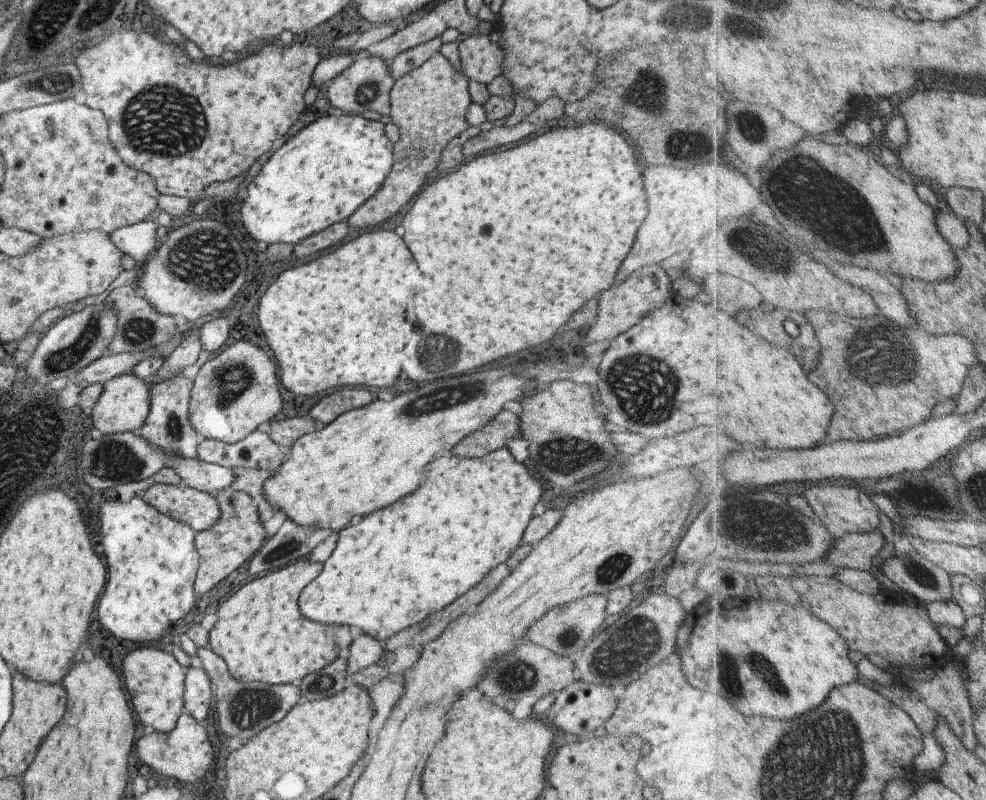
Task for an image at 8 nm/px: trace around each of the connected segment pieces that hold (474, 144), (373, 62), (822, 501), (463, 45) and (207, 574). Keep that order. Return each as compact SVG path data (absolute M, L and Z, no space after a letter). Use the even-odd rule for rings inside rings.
M521 121L513 127L505 127L499 123L485 126L476 136L467 139L461 149L462 155L469 159L471 156L477 156L487 150L499 149L511 146L514 142L533 136L537 132L536 126L528 122Z
M359 56L355 57L339 74L332 78L327 86L327 98L331 105L336 106L345 113L353 113L357 115L367 112L367 110L376 110L381 115L388 114L389 108L389 91L395 82L388 73L387 63L377 57Z
M823 484L823 486L813 486L805 490L804 496L808 504L816 512L819 519L825 525L834 524L839 526L845 534L869 533L875 531L879 526L879 508L869 495L862 489L854 488L853 484L841 486L841 484Z
M488 34L471 35L457 43L459 71L467 80L487 84L499 75L502 53L496 43L488 41Z
M227 488L213 495L219 507L219 518L209 528L195 532L193 539L198 554L198 567L192 584L195 594L209 592L229 572L243 566L245 560L249 560L265 542L263 525L247 493Z

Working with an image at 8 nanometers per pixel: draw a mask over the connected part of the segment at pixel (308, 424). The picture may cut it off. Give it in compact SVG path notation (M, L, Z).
M307 416L278 417L270 421L269 436L275 444L287 450L297 438L311 431L315 431L313 429L313 420Z

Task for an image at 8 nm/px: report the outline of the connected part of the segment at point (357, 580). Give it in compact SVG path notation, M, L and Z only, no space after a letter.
M506 447L492 450L483 458L487 458L489 466L467 462L469 472L465 472L463 458L435 458L425 466L419 488L387 508L360 517L359 524L339 530L335 552L322 564L319 576L299 594L301 614L315 622L348 626L354 633L365 633L384 642L398 630L445 608L491 568L505 562L533 517L531 510L540 499L541 486L529 466L516 461Z

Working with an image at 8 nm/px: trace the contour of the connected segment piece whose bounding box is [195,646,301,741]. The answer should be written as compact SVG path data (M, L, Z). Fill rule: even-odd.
M196 646L195 662L205 671L210 680L210 686L213 688L213 710L215 709L215 716L217 716L214 728L219 729L229 737L237 736L237 738L246 741L251 736L255 736L255 732L281 720L292 706L301 702L297 684L272 685L261 681L245 682L233 678L225 661L219 658L208 646Z

